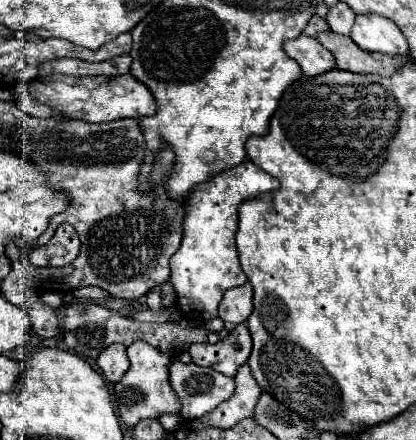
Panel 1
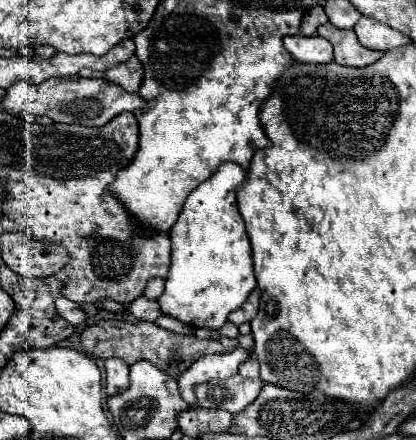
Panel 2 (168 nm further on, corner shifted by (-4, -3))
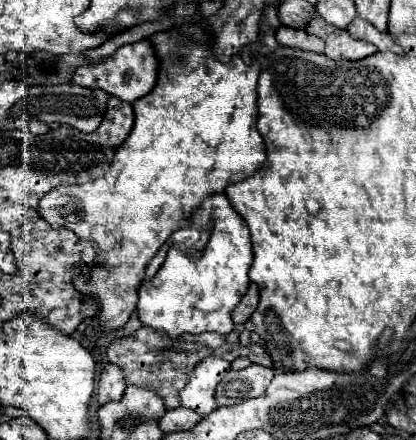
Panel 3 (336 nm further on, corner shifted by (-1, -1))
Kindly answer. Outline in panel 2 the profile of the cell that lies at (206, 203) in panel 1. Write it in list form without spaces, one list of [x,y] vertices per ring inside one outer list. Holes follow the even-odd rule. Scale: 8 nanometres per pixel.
[[[223,163],[211,179],[201,183],[187,197],[177,223],[169,231],[171,249],[173,249],[171,267],[165,277],[165,291],[157,299],[163,315],[171,315],[193,327],[219,329],[227,321],[227,315],[239,309],[245,303],[247,295],[253,291],[255,275],[253,275],[253,261],[251,261],[251,245],[245,233],[245,223],[237,209],[237,191],[241,183],[245,183],[245,179],[247,179],[247,169],[243,169],[237,163]]]

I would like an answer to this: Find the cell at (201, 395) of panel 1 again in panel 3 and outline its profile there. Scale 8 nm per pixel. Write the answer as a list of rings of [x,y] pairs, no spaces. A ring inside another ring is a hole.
[[[254,363],[242,371],[230,369],[216,389],[216,403],[218,405],[236,405],[238,401],[248,401],[252,397],[260,397],[266,391],[272,377],[274,377],[272,369],[254,365]]]

